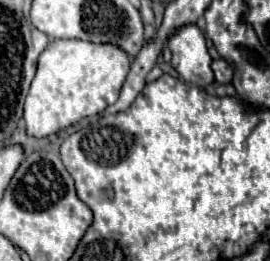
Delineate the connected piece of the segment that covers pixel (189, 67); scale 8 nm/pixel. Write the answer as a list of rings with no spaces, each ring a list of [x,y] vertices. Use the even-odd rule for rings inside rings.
[[[197,24],[179,26],[167,38],[167,46],[173,54],[171,66],[181,78],[203,88],[213,84],[215,78],[211,72],[211,56],[205,46],[205,34]]]

